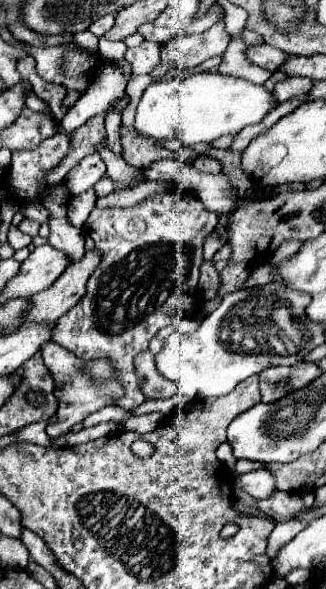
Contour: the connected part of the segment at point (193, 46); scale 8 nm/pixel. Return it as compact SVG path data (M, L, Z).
M217 22L203 34L171 38L161 44L161 62L151 70L153 82L161 80L171 70L189 70L213 56L223 56L229 44L225 24Z

